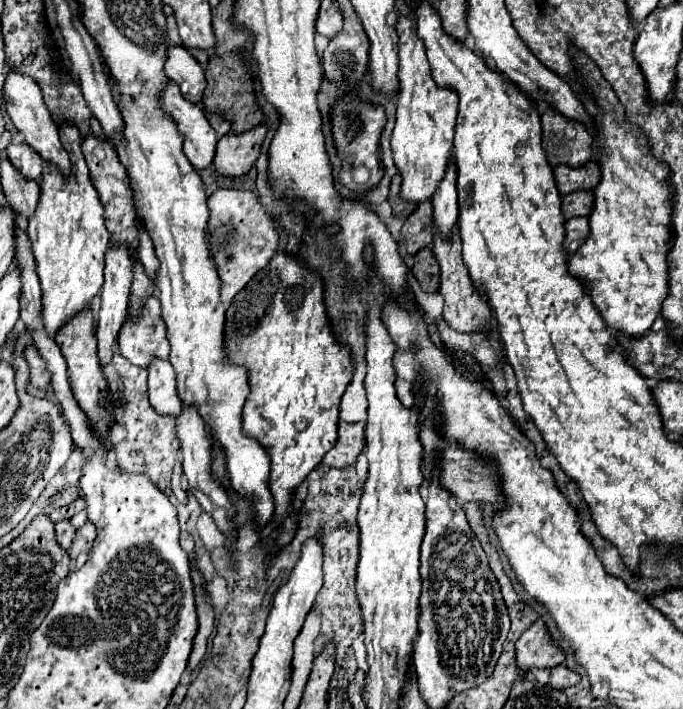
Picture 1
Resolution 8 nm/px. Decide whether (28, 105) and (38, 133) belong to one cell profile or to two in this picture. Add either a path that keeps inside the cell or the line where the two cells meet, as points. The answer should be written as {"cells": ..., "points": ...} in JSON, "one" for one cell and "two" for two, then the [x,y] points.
{"cells":"one","points":[[27,117]]}

